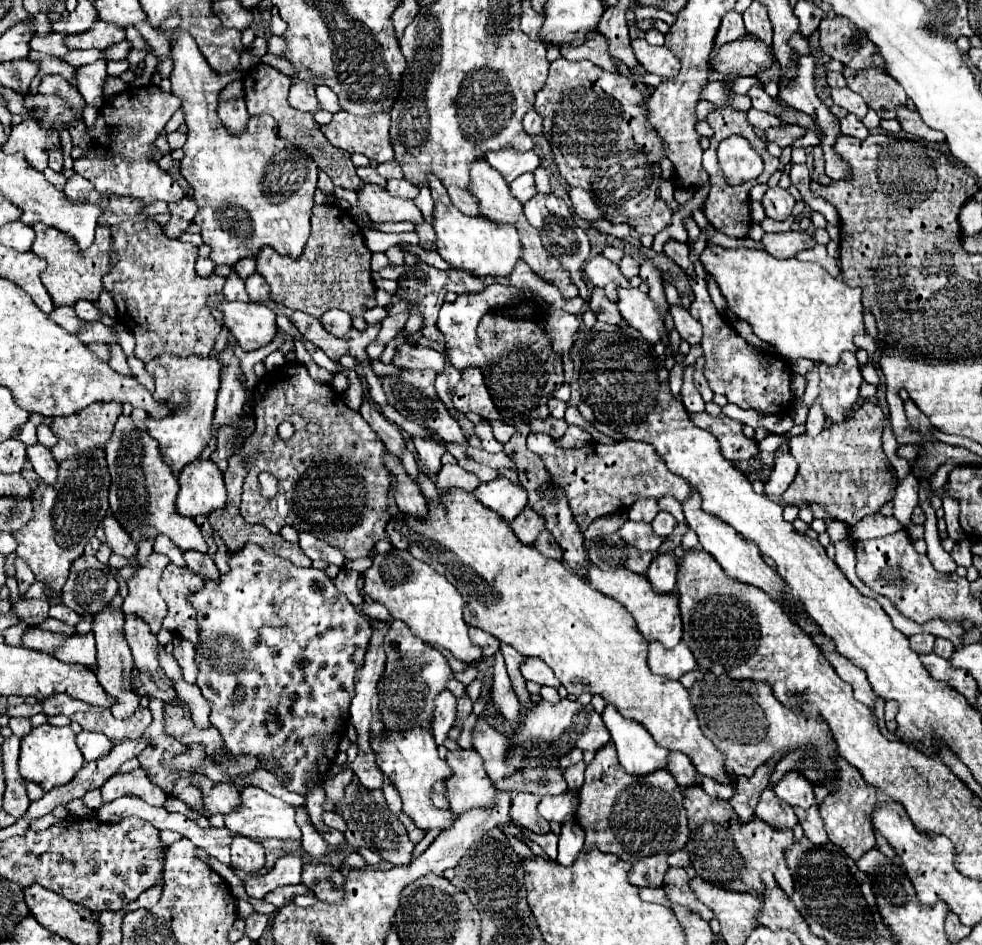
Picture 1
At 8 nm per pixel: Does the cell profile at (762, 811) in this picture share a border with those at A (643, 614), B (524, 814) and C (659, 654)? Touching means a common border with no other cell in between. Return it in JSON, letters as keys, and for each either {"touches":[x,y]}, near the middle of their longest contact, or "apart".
{"A":"apart","B":"apart","C":"apart"}

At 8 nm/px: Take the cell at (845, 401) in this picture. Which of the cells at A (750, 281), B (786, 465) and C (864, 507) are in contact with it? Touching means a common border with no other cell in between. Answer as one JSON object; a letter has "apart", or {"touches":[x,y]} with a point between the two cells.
{"A":{"touches":[839,360]},"B":"apart","C":{"touches":[845,419]}}

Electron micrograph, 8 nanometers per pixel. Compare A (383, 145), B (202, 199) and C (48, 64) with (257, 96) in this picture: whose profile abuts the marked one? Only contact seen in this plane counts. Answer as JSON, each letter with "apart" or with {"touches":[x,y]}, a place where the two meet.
{"A":{"touches":[331,144]},"B":{"touches":[287,140]},"C":"apart"}

